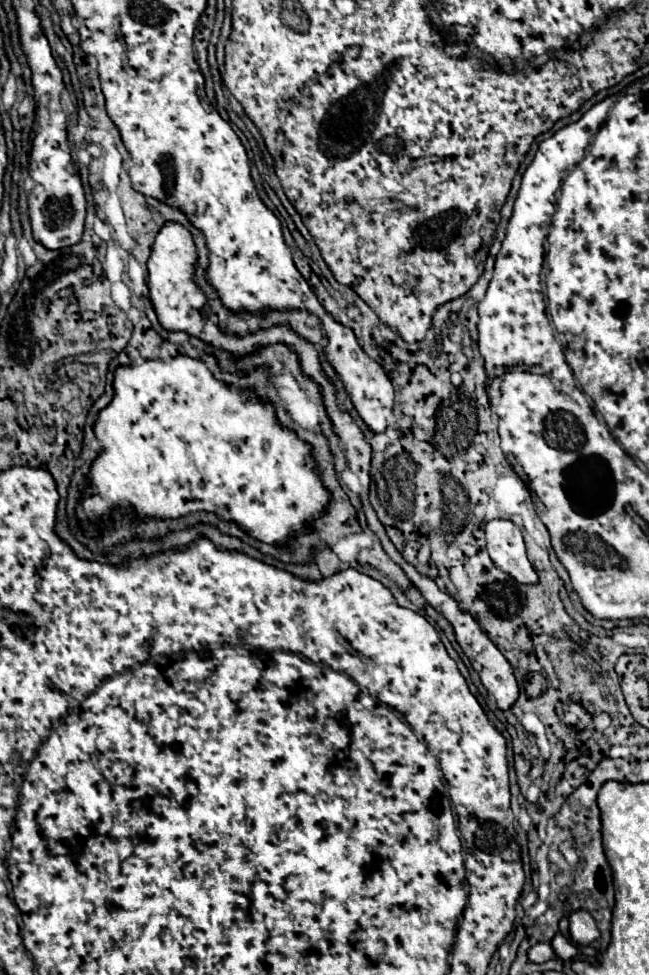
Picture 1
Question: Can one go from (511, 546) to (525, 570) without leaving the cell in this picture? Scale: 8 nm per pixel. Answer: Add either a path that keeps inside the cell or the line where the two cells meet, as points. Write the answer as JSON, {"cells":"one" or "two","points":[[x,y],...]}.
{"cells":"one","points":[[517,558]]}

